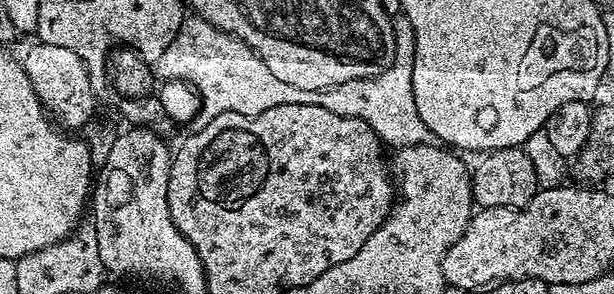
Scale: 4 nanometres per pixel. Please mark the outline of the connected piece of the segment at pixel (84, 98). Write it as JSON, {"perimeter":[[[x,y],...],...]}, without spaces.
{"perimeter":[[[38,41],[32,43],[27,56],[22,56],[21,62],[33,85],[33,93],[37,93],[41,105],[60,128],[86,128],[94,120],[91,118],[95,115],[97,93],[89,81],[89,73],[81,57],[65,49],[65,45],[45,45]]]}

